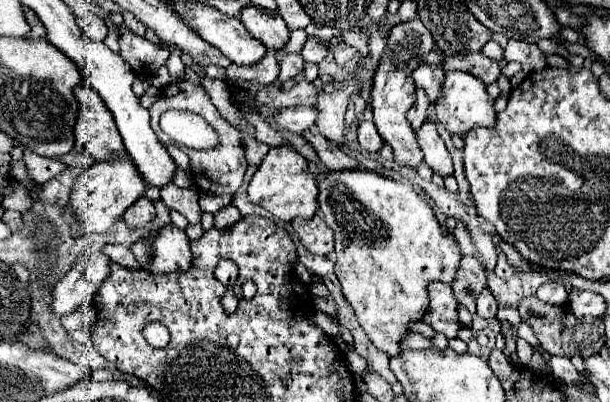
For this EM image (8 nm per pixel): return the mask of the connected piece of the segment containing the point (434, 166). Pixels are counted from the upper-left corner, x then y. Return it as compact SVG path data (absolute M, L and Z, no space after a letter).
M425 122L421 126L421 130L417 132L419 138L419 146L425 154L425 162L431 166L431 170L435 174L439 174L441 178L447 178L453 174L453 164L451 164L451 156L441 140L441 136L437 134L437 128L433 122Z

